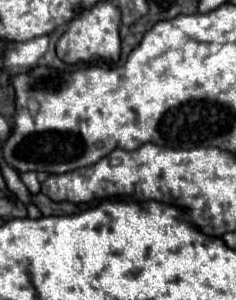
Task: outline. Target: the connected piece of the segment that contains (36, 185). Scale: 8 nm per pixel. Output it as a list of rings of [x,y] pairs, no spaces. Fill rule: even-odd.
[[[35,172],[22,173],[20,177],[32,195],[36,195],[41,191],[41,185]]]

